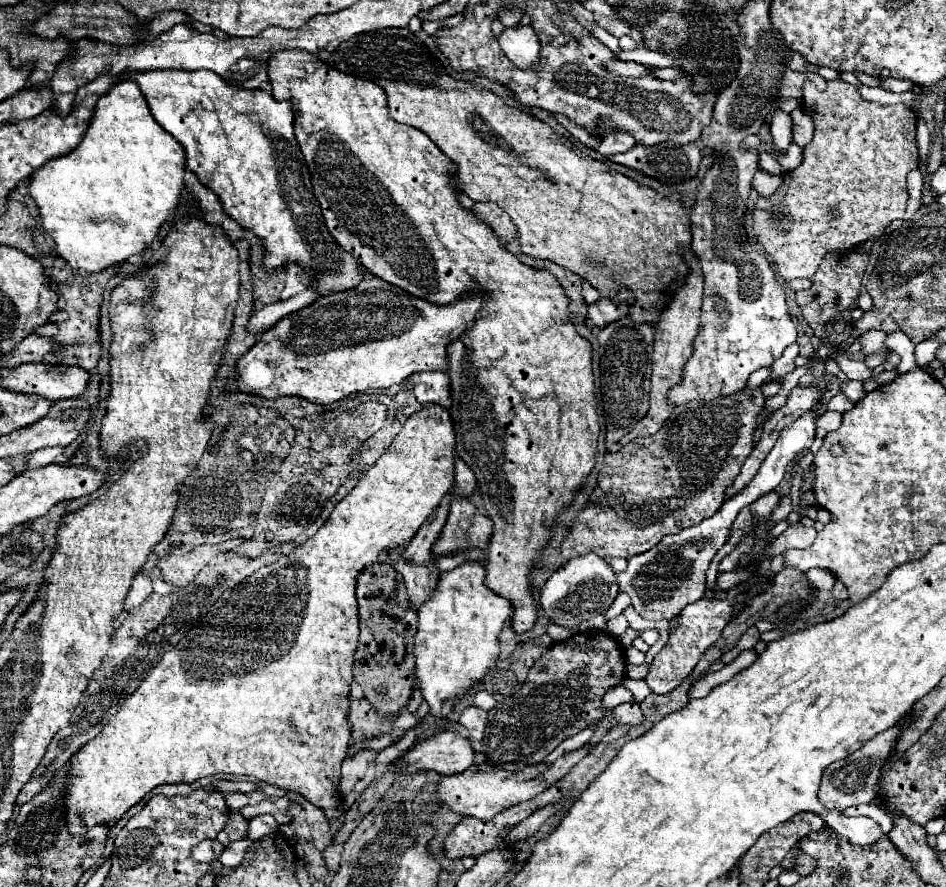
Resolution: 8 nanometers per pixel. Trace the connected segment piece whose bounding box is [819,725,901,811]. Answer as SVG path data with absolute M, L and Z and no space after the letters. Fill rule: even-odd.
M895 725L879 735L875 735L875 739L871 739L867 745L863 745L859 751L855 751L851 757L841 759L831 763L821 779L821 787L819 787L819 801L827 807L827 809L837 809L837 811L845 811L851 805L861 805L861 803L871 803L875 793L877 793L877 779L881 775L881 767L887 761L887 757L893 751L897 733L899 733L901 725Z

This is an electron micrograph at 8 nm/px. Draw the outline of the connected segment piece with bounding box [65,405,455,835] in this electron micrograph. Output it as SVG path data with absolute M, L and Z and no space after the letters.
M423 407L421 411L413 413L399 435L393 439L391 447L385 451L385 455L379 457L379 461L359 479L359 483L353 487L353 491L335 505L333 513L329 515L327 523L303 545L295 547L291 555L279 557L267 567L261 567L247 579L243 579L237 587L225 591L215 605L209 609L209 613L203 617L199 625L195 625L185 639L181 639L173 649L163 655L163 659L157 663L157 667L149 673L149 677L129 695L117 717L113 717L103 731L91 739L85 747L79 749L77 755L73 755L71 767L69 767L69 791L67 791L67 821L69 831L73 835L87 833L95 823L113 823L119 821L129 807L133 807L137 801L141 801L153 787L163 783L193 783L201 777L209 775L221 775L221 773L235 773L235 775L247 775L253 779L267 781L279 789L295 791L305 795L311 803L319 805L325 811L325 817L331 823L331 829L337 831L343 823L343 813L339 811L339 795L337 795L337 783L339 783L339 769L343 759L347 757L347 747L351 743L351 725L347 719L349 713L349 693L353 683L353 665L355 665L355 651L359 645L359 617L357 617L357 599L355 599L355 581L361 571L361 567L367 567L375 563L377 555L385 549L395 549L399 545L407 545L415 531L427 521L427 517L435 511L435 507L441 503L443 495L451 489L453 483L453 461L455 461L455 435L451 427L449 411L443 407Z

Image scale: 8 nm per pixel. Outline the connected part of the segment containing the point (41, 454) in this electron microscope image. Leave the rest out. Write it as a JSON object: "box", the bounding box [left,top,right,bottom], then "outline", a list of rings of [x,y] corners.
{"box":[26,447,64,470],"outline":[[[47,447],[29,454],[26,461],[26,470],[44,467],[54,461],[56,456],[63,453],[64,447]]]}

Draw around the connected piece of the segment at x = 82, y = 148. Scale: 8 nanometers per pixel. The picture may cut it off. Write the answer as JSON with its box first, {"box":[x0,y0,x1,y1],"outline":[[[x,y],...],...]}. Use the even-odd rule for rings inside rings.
{"box":[27,79,185,271],"outline":[[[133,79],[115,83],[99,97],[91,123],[81,143],[57,159],[39,167],[27,185],[31,199],[39,209],[43,229],[53,237],[57,253],[73,267],[85,271],[103,271],[109,265],[123,263],[131,255],[147,249],[159,235],[159,229],[177,207],[185,185],[185,151],[151,115],[149,105]]]}

